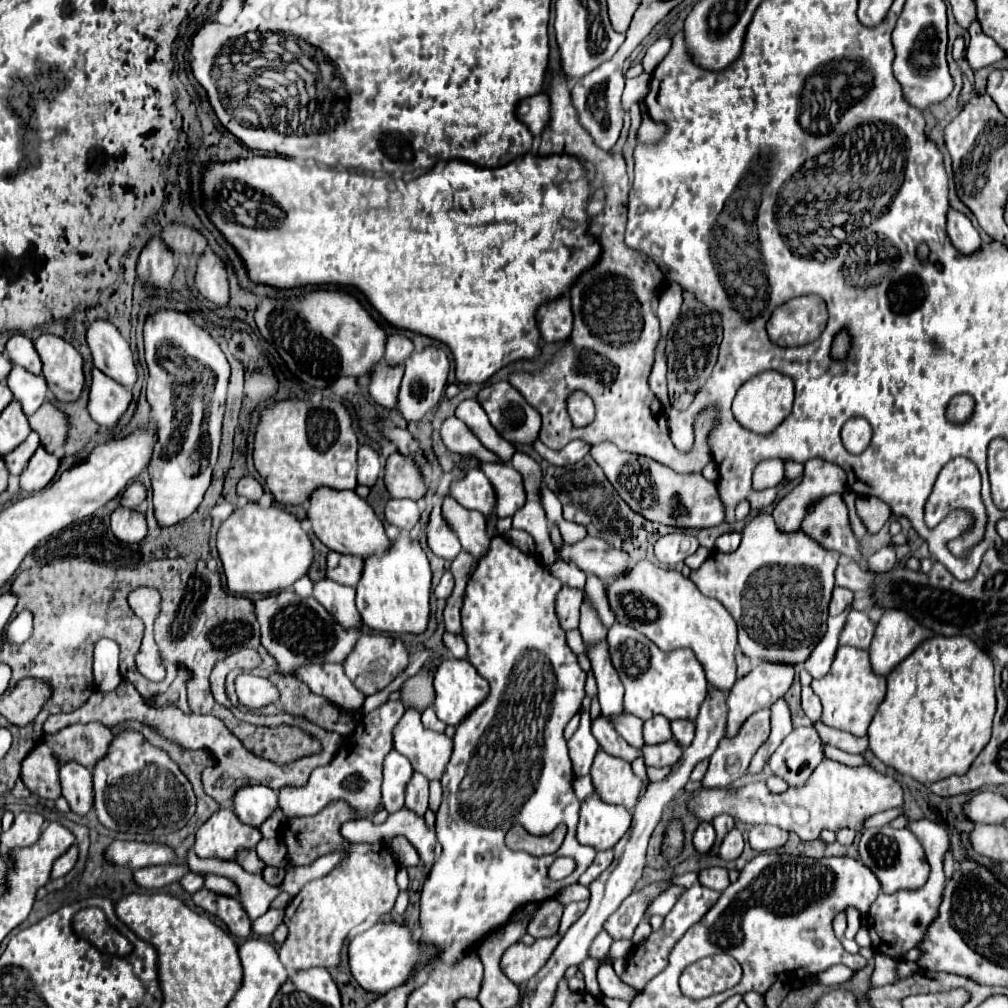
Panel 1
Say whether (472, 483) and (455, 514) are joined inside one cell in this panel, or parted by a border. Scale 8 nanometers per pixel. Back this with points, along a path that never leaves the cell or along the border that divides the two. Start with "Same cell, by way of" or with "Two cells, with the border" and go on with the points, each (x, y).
Two cells, with the border (448, 495), (452, 496), (456, 501), (458, 501), (460, 505), (466, 507), (466, 509), (475, 509), (476, 511), (479, 511), (489, 522)

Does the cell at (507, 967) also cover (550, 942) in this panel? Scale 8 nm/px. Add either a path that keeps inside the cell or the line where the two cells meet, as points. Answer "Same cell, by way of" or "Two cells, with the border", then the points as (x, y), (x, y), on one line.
Same cell, by way of (529, 967)

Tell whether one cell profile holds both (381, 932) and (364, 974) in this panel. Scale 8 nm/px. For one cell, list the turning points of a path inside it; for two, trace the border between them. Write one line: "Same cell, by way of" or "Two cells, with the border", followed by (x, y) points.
Same cell, by way of (376, 956)

